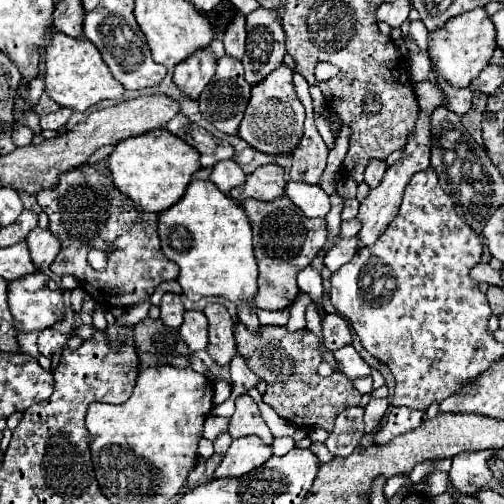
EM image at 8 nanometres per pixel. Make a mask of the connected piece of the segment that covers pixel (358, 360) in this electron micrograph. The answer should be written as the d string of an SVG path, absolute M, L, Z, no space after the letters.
M343 346L339 350L333 352L339 370L347 376L347 378L357 378L357 376L367 376L369 374L369 366L367 362L357 354L357 350L353 346Z

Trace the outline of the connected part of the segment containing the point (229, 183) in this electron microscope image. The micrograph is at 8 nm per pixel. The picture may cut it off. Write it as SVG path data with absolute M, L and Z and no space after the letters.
M221 160L221 162L217 162L217 164L213 166L213 170L211 170L211 176L209 176L209 180L211 180L219 190L223 190L225 194L227 194L231 188L243 184L245 178L247 178L245 172L243 172L241 166L239 166L237 162L233 162L233 160Z

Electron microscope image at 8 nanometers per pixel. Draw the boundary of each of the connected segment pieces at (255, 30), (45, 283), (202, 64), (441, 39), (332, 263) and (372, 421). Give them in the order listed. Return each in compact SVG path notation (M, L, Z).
M259 6L251 14L247 14L245 30L247 30L247 52L243 58L243 66L245 66L245 80L249 80L249 84L253 86L253 84L261 82L269 72L273 72L273 68L277 68L277 64L283 62L285 32L281 28L281 12Z
M33 272L9 282L9 310L13 314L13 328L19 332L35 332L53 326L63 318L61 288L43 272Z
M207 46L193 52L189 58L185 58L181 64L175 66L173 82L181 90L185 90L191 98L199 98L201 90L213 80L215 70L217 70L217 56Z
M483 8L455 16L445 26L429 32L429 58L433 68L453 88L469 88L471 80L477 78L479 72L489 64L495 48L495 28Z
M349 238L349 240L343 240L339 242L337 246L333 246L327 256L325 256L325 268L329 268L331 272L337 272L343 264L347 264L353 254L357 252L357 238Z
M371 398L365 406L365 432L375 432L389 408L387 398Z

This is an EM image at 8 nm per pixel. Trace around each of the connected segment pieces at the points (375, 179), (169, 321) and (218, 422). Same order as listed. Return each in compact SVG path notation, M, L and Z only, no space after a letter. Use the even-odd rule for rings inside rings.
M369 160L365 168L365 184L369 184L369 188L375 188L383 180L385 170L387 170L385 160Z
M167 292L161 300L161 320L165 326L171 326L171 328L179 328L183 324L183 314L185 314L185 308L181 304L181 296L179 294L173 294L173 292Z
M209 416L209 418L205 420L203 436L209 438L209 440L215 440L219 434L227 432L227 426L229 426L229 418L223 418L223 416Z

